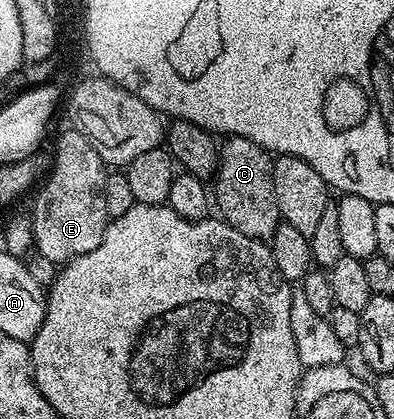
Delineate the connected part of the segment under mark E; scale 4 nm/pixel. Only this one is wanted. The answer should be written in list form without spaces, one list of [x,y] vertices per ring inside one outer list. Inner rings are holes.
[[[68,129],[56,141],[55,164],[31,211],[34,250],[38,255],[62,265],[101,245],[101,237],[105,237],[109,222],[103,192],[107,176],[102,157],[81,132]]]

